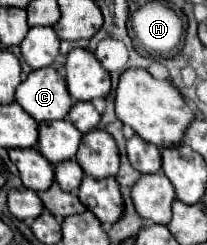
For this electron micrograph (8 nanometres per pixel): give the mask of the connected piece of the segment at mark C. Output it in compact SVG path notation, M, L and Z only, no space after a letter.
M39 68L33 70L25 82L19 84L17 88L17 104L21 108L25 108L25 112L29 112L37 122L45 122L45 120L59 120L65 118L73 106L73 100L69 96L65 78L55 70L55 68Z

